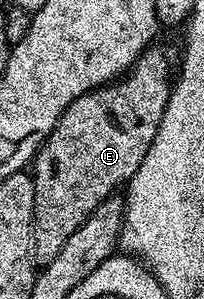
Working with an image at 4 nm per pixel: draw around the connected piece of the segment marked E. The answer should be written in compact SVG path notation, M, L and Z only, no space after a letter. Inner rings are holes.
M151 46L143 52L125 76L86 92L76 98L64 110L64 114L56 122L56 126L48 134L46 141L38 148L38 153L32 161L32 175L36 202L34 203L34 258L39 265L44 266L60 254L64 242L110 196L115 195L136 174L145 152L153 144L160 120L168 104L172 75L170 76L170 60L166 52L159 46Z

